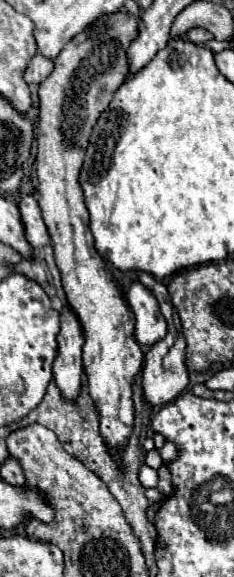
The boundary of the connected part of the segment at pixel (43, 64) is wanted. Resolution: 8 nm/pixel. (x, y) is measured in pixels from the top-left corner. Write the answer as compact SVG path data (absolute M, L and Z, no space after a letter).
M38 53L38 55L32 57L32 61L30 61L24 77L26 77L28 83L42 83L52 73L52 69L54 69L54 61Z

